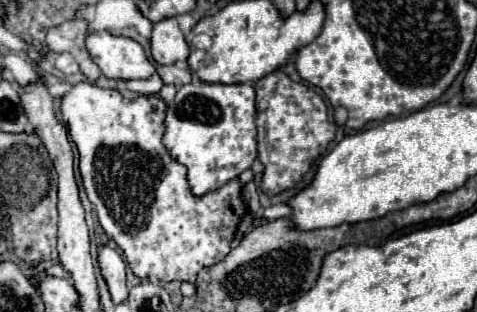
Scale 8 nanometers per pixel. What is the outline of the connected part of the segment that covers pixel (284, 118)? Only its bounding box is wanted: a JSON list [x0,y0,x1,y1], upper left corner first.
[255,71,335,195]

